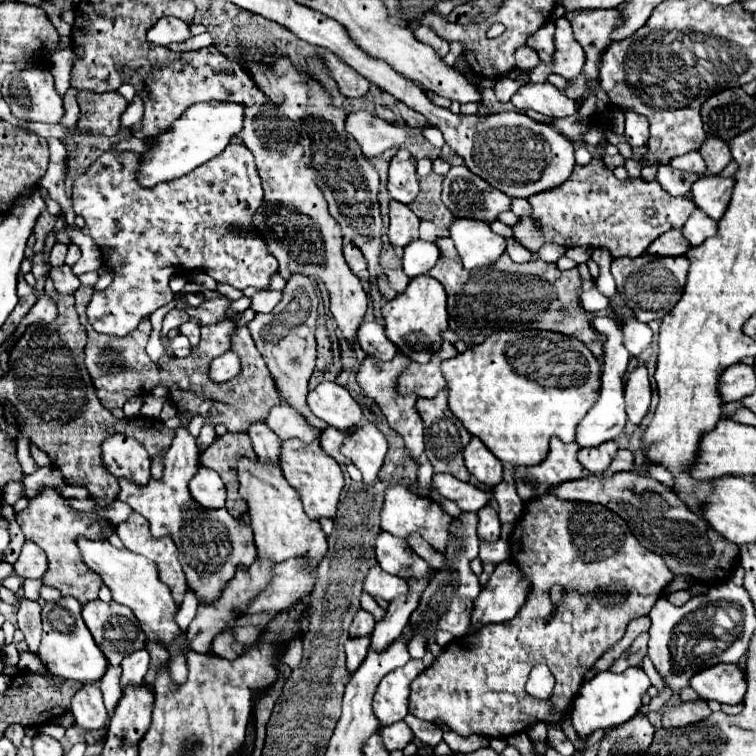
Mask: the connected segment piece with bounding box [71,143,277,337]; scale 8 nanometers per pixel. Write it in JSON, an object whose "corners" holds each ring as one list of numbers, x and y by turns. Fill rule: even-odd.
{"corners":[[227,145,221,155,199,165,191,173,159,183,153,189,139,185,139,163,143,155,137,151,105,151,73,185,75,215,85,219,83,231,97,243,105,265,113,273,113,283,97,291,87,307,89,323,97,333,125,337,149,317,155,309,173,301,169,279,203,269,219,283,229,283,239,291,247,287,267,287,269,277,277,271,277,261,267,249,267,241,253,231,255,211,263,203,263,187,255,167,253,153,245,145]]}

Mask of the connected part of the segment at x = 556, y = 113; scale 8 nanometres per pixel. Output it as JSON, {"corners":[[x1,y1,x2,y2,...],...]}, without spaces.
{"corners":[[551,83,525,85,511,97,511,103,517,111,535,109,547,117,569,117,577,111,575,101,563,95,563,91,559,91]]}

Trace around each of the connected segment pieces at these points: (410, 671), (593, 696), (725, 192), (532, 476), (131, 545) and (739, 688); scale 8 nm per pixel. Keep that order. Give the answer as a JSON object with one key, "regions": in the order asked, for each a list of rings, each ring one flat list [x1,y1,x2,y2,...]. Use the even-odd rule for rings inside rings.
{"regions":[[[409,661,407,665,385,675,373,697,373,711,381,725,391,725,401,721,409,713,409,691,411,681,423,671,421,661]],[[629,667,623,673,597,673,593,679,583,683,583,691,579,691,579,699,575,701,571,721,577,729,577,735,585,739,595,729,615,727,629,721,641,707,641,697,649,689,649,677,641,667]],[[705,175,693,183,691,193,695,197,697,207,701,207,703,211,707,211,707,215,711,215,713,219,719,221,727,209,729,199,731,199,733,185,735,185,733,177]],[[553,437,551,451,543,463,531,467,515,467,515,485,519,497,527,501,531,495,547,493,551,485,581,479,585,467,579,463,577,451,577,443,563,443,561,439]],[[135,511,129,515,127,521,117,525,117,535,129,551,143,555,157,565,159,579,171,589,175,603,181,605,187,589,187,579,179,563,179,551,173,539,169,535,161,539,153,537,147,519,143,519,143,515]],[[717,663,703,669,691,679,691,687,705,699,715,699,719,703,739,705,747,693,747,679,743,667,737,663]]]}

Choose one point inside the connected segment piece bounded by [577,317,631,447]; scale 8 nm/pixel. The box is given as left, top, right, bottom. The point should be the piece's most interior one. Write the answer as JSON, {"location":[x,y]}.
{"location":[605,421]}

